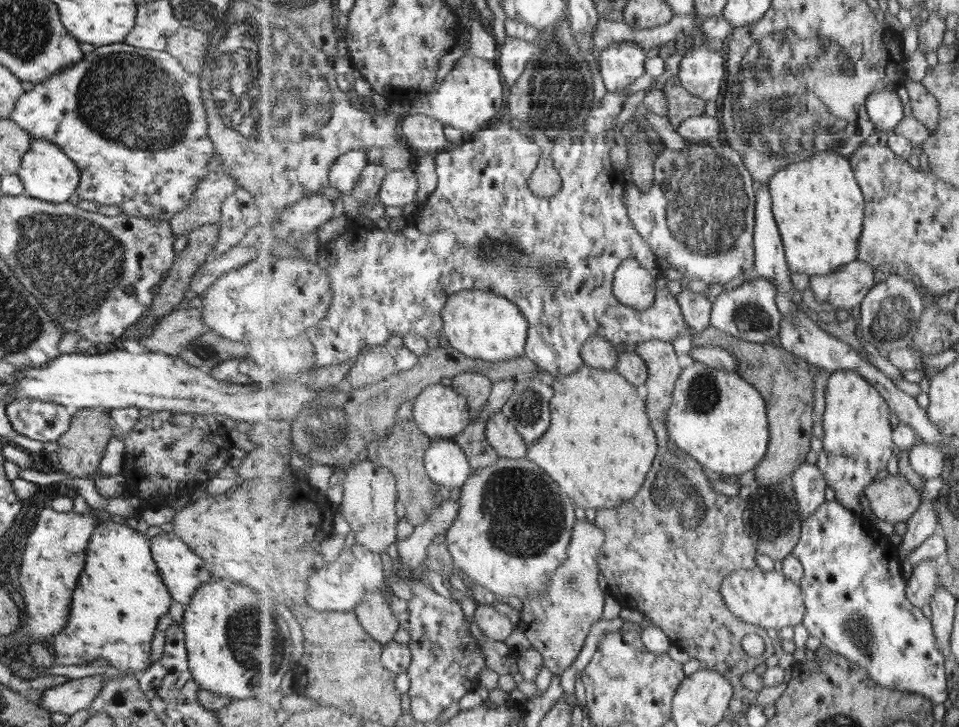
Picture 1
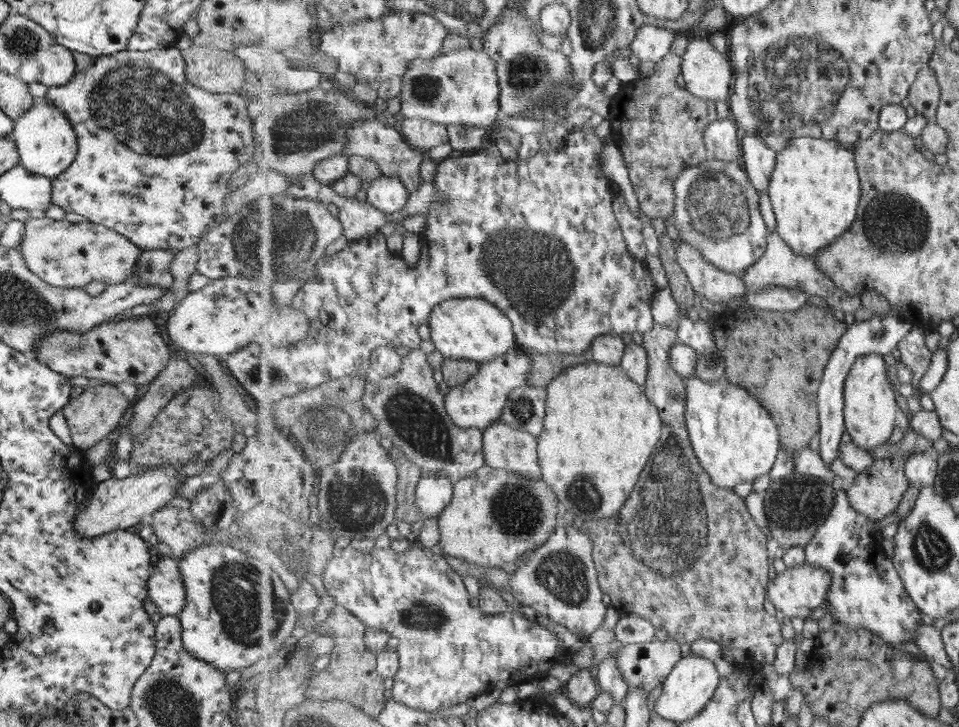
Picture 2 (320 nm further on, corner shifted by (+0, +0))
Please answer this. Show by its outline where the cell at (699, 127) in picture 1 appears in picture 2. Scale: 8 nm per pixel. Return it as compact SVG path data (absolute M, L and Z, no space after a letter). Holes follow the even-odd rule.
M717 120L707 129L705 129L705 144L707 149L707 160L709 158L715 158L717 161L724 162L734 162L741 159L741 149L742 146L739 145L739 134L737 134L738 125L736 122L731 122L731 120Z

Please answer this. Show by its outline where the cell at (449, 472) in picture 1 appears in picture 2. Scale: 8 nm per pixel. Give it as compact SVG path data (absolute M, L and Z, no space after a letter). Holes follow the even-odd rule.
M444 472L422 477L416 490L416 505L424 519L439 517L450 505L454 484Z

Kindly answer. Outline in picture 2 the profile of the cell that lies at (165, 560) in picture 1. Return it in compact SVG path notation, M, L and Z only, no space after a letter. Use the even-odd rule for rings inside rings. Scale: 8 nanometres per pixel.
M173 555L160 557L146 584L147 601L153 603L162 616L178 616L184 606L185 592L177 561Z

